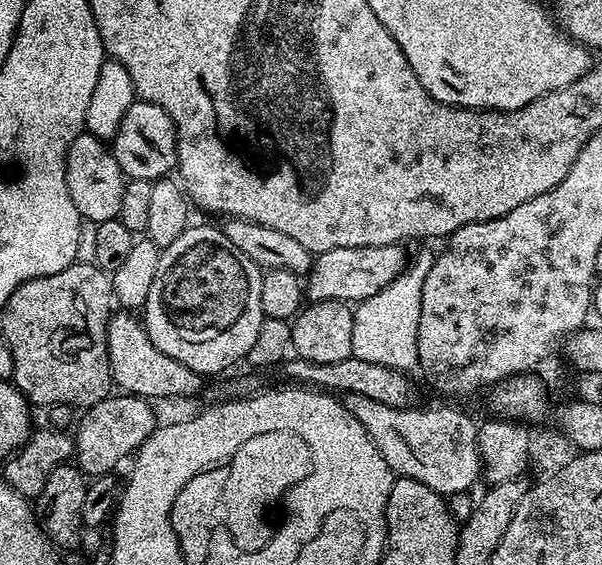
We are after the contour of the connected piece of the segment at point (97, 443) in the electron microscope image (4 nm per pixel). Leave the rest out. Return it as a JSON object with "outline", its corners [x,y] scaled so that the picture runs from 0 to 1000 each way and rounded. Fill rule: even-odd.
{"outline":[[[186,697],[136,731],[138,745],[121,765],[123,819],[151,846],[176,844],[204,812],[229,800],[231,791],[261,756],[249,706],[216,697]]]}

